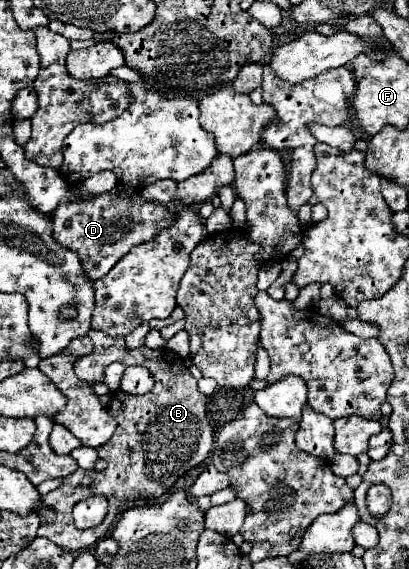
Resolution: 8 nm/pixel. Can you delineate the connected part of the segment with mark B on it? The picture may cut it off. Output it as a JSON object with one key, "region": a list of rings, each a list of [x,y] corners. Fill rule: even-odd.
{"region":[[[89,331],[89,337],[93,339],[93,353],[81,357],[75,363],[75,373],[81,379],[89,383],[101,381],[103,369],[109,363],[119,361],[123,365],[147,367],[155,377],[155,387],[147,395],[127,395],[123,391],[117,391],[111,397],[107,411],[115,417],[117,431],[103,447],[97,449],[99,457],[107,459],[107,469],[103,473],[77,471],[79,475],[67,475],[59,489],[41,497],[39,507],[53,509],[55,519],[53,523],[41,519],[37,537],[47,537],[67,551],[87,549],[95,545],[95,541],[101,541],[105,533],[115,525],[115,517],[125,509],[125,503],[139,497],[159,499],[163,493],[173,489],[179,477],[209,457],[215,441],[215,431],[207,419],[207,397],[199,393],[197,381],[189,375],[189,369],[183,365],[183,359],[177,357],[177,353],[171,353],[167,347],[153,351],[145,345],[139,349],[127,349],[123,337],[109,337],[101,331]],[[97,493],[105,495],[109,501],[109,515],[105,519],[105,525],[81,531],[73,525],[71,511],[81,499]]]}

